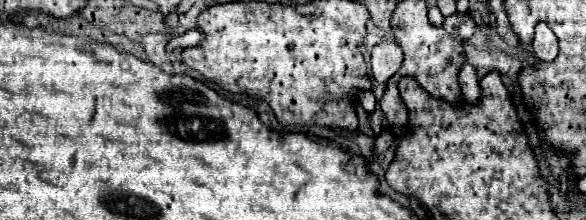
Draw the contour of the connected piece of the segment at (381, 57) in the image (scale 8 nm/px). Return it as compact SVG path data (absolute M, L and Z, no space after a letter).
M390 36L372 48L372 76L378 82L388 82L402 64L402 50Z

